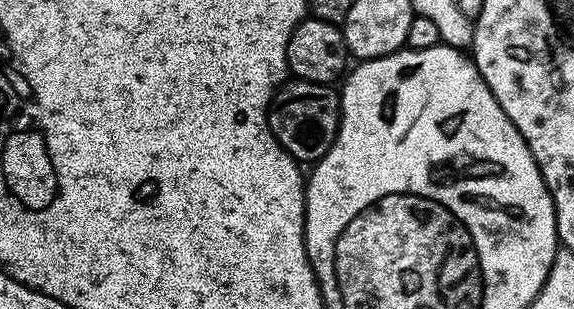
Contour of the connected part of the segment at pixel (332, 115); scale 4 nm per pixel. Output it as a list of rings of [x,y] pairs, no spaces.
[[[291,79],[284,82],[272,97],[267,125],[279,145],[300,163],[314,163],[322,158],[339,129],[339,95],[332,89],[328,84]]]

